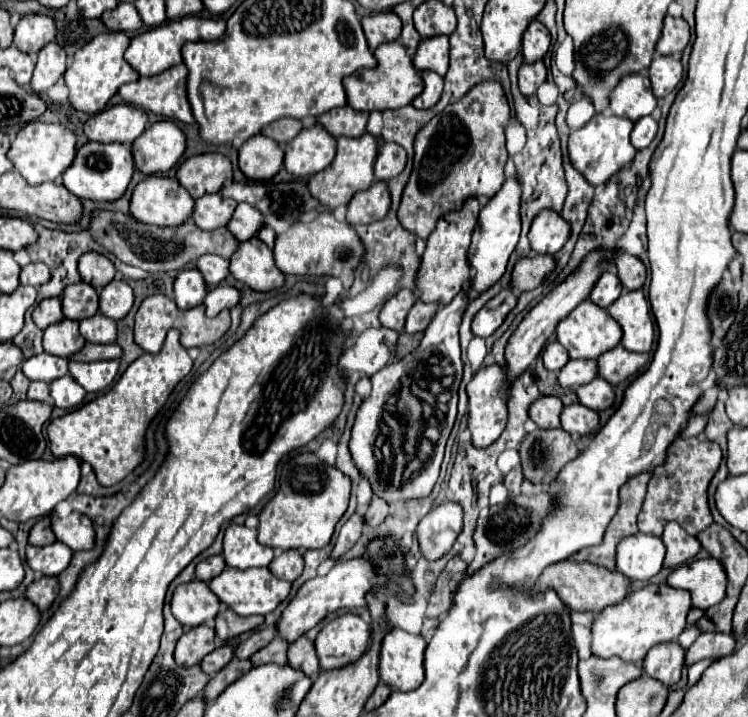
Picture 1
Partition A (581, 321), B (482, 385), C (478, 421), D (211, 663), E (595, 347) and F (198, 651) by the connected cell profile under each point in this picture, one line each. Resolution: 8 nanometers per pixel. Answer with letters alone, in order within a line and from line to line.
A E
B C
D
F

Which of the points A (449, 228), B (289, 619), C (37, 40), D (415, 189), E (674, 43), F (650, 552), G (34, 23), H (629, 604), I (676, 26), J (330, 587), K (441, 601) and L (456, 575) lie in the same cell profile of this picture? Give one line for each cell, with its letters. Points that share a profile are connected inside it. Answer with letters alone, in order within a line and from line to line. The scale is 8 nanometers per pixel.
A
B J
C G
D
E I
F
H
K L

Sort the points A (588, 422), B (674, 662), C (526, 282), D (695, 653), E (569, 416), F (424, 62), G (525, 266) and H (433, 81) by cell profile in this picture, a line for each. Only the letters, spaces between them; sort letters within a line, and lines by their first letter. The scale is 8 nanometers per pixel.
A E
B
C G
D
F
H

